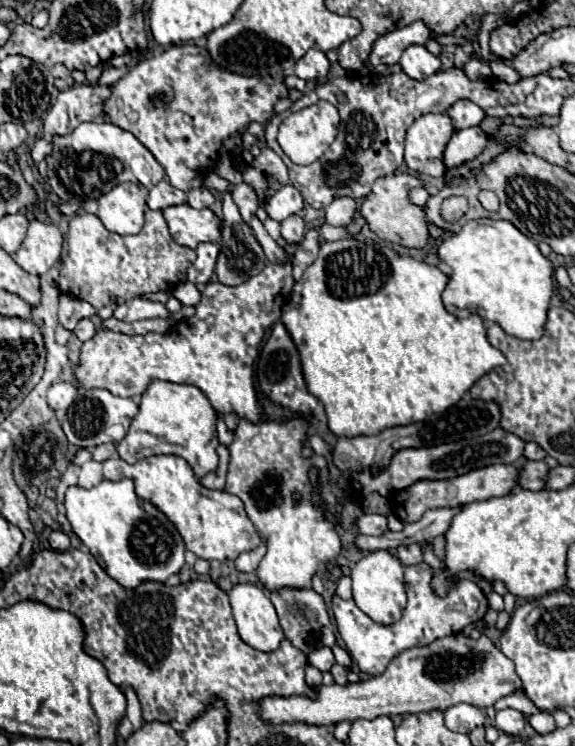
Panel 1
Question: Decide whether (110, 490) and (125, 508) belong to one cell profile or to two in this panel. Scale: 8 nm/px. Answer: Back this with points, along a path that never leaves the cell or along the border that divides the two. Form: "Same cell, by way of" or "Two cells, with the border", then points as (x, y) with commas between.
Same cell, by way of (117, 499)

